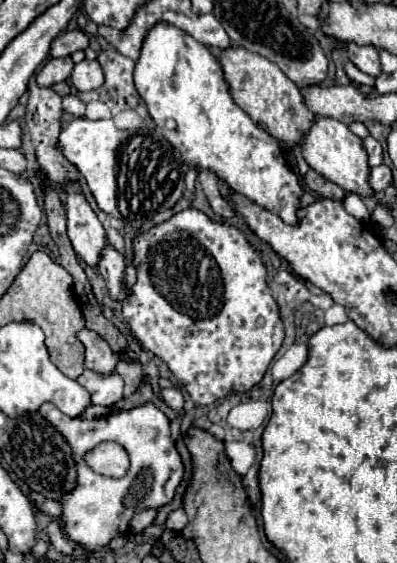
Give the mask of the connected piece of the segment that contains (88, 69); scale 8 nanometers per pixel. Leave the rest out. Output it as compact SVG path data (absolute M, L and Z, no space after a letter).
M80 61L74 65L72 75L70 75L70 83L74 89L78 91L90 91L96 89L104 83L104 73L102 67L98 65L98 61Z

